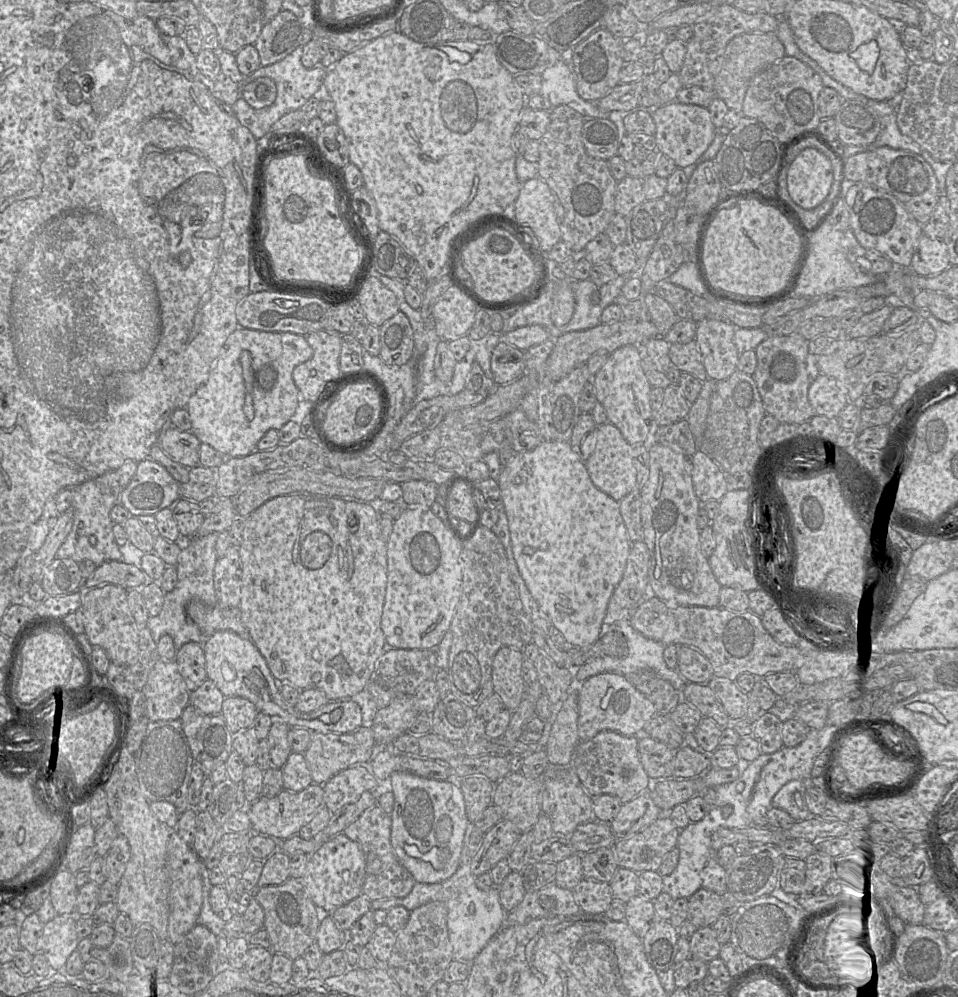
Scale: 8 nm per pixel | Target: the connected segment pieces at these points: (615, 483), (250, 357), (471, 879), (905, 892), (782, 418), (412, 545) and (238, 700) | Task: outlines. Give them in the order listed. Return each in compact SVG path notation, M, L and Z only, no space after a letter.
M610 422L597 427L595 450L585 462L585 465L593 484L617 502L620 502L637 486L633 446L626 441L620 430Z
M239 327L227 338L223 347L223 353L214 363L207 380L190 397L186 405L191 421L191 432L200 440L201 443L210 445L217 451L225 454L227 457L234 458L249 455L256 449L259 440L268 430L279 430L286 422L292 418L296 418L297 407L300 403L301 395L293 381L292 373L297 365L309 360L312 355L313 349L308 344L306 336L291 332L266 332Z
M463 850L457 871L447 880L435 884L414 884L411 892L400 899L383 899L371 902L371 911L385 910L402 906L408 911L429 902L444 902L448 909L447 929L452 950L452 958L456 961L471 963L488 942L504 927L506 912L500 904L498 888L480 890L475 885L476 877L470 869L471 858Z
M897 885L887 900L895 915L906 925L923 924L926 906L921 902L916 888Z
M795 332L784 336L768 336L755 349L757 366L752 375L760 393L766 414L774 416L780 423L800 424L809 421L815 412L808 400L808 389L820 374L817 356L810 353L808 340Z
M405 506L401 515L394 520L392 533L387 540L387 585L381 617L381 629L389 646L396 649L430 650L435 649L440 644L444 635L450 629L462 595L462 551L463 542L454 536L445 523L429 507Z
M226 697L221 710L221 714L233 734L252 727L258 713L257 707L243 697Z

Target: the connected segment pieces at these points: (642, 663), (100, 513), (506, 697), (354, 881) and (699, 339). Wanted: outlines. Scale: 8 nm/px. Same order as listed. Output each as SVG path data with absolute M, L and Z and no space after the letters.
M632 612L623 614L623 616L620 619L618 619L614 624L612 624L609 627L604 627L604 631L617 631L621 632L625 636L629 648L627 656L625 657L603 656L592 659L591 661L582 665L578 669L574 670L575 682L584 682L585 680L588 680L589 678L601 673L619 673L621 675L626 676L641 669L652 669L661 678L670 682L675 689L683 691L687 682L679 674L678 671L669 669L663 659L663 653L666 645L661 642L649 639L646 636L639 633L638 631L636 631L631 626L631 618L632 618Z
M109 471L101 476L87 480L73 490L73 527L64 543L56 553L56 558L69 558L76 562L90 560L101 565L107 561L122 561L122 554L112 531L114 523L110 511L118 503L122 487L117 471Z
M501 647L492 663L493 691L499 696L503 709L513 712L520 705L526 690L522 677L522 651Z
M341 832L309 854L305 872L299 880L315 906L322 913L331 913L362 895L365 865L364 853L359 845Z
M719 319L697 322L695 340L702 353L708 379L720 381L738 369L740 353L734 343L736 327Z

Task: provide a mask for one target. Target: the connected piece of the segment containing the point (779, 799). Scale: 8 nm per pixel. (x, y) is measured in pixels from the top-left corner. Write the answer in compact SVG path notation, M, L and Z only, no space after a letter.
M793 780L786 783L774 796L772 807L787 812L795 822L802 822L815 817L806 805L808 782Z

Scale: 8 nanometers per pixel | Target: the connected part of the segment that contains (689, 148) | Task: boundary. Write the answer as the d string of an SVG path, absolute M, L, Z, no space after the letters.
M675 100L652 109L651 114L656 125L657 150L671 158L677 167L691 169L695 166L716 134L708 108Z

